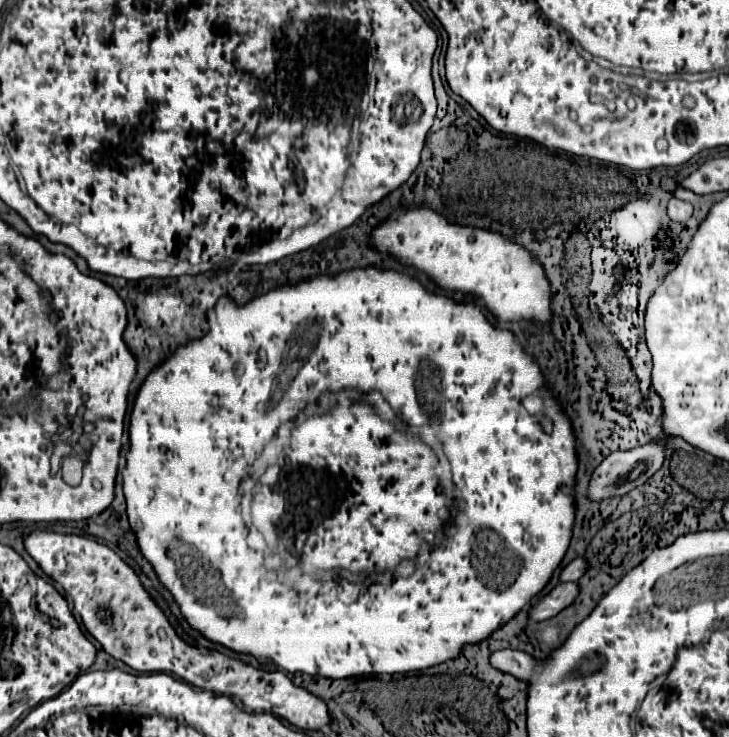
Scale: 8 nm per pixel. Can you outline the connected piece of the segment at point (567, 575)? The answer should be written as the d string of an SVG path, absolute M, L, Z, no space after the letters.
M577 557L561 571L561 581L579 581L583 573L587 573L587 561L583 557Z

